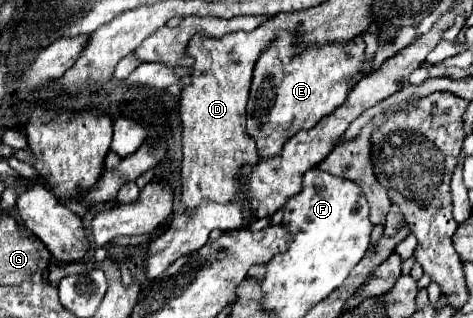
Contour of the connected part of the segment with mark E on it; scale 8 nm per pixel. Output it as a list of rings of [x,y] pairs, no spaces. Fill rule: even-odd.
[[[279,33],[275,43],[255,65],[247,103],[247,131],[257,141],[261,157],[277,155],[289,137],[315,127],[321,117],[339,107],[351,91],[347,77],[359,73],[359,65],[365,59],[365,43],[361,35],[349,45],[329,43],[321,47],[307,47],[301,55],[293,55],[293,39],[295,37],[291,33]]]

